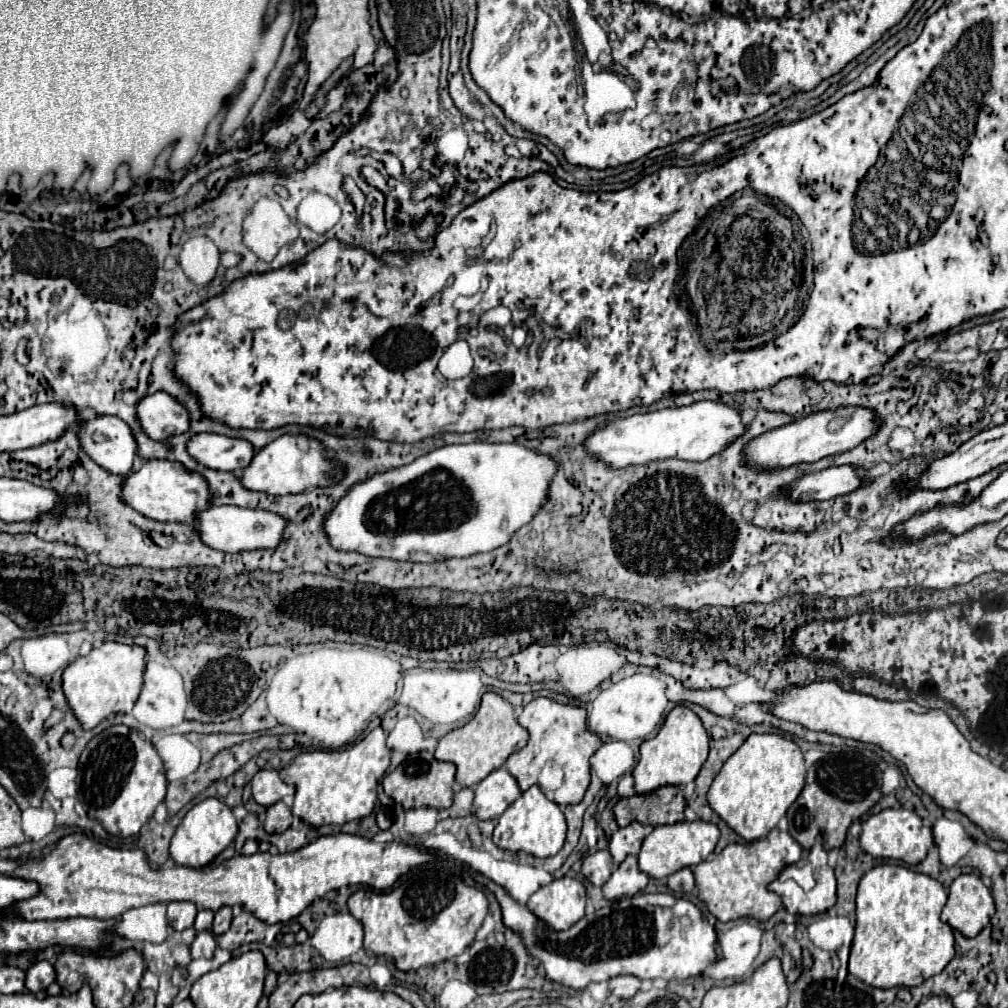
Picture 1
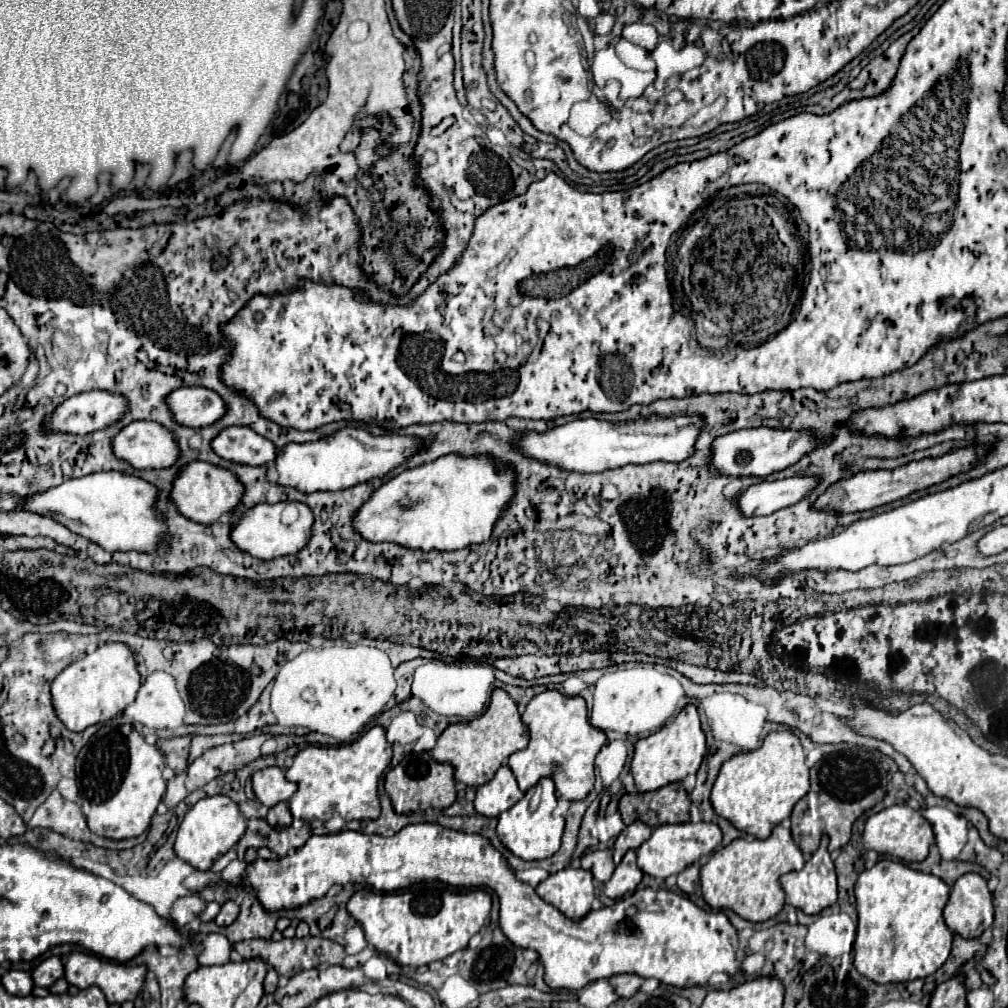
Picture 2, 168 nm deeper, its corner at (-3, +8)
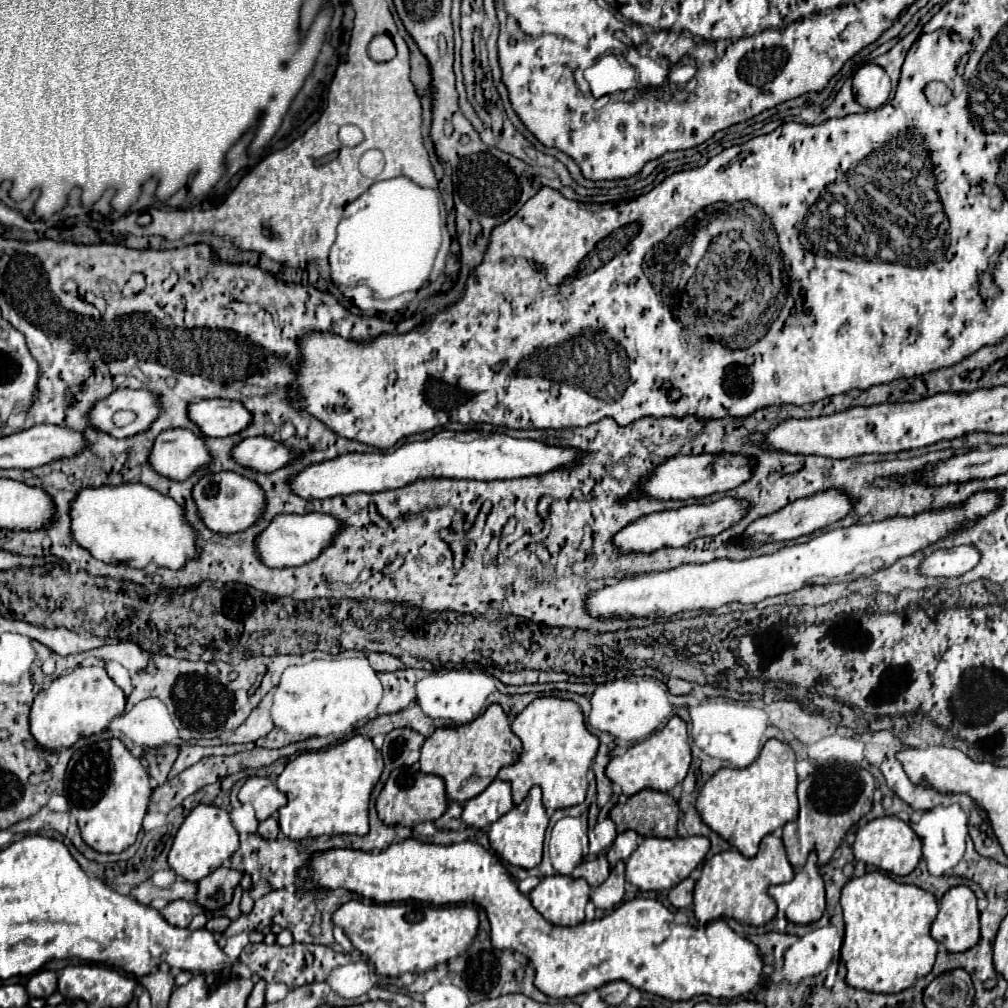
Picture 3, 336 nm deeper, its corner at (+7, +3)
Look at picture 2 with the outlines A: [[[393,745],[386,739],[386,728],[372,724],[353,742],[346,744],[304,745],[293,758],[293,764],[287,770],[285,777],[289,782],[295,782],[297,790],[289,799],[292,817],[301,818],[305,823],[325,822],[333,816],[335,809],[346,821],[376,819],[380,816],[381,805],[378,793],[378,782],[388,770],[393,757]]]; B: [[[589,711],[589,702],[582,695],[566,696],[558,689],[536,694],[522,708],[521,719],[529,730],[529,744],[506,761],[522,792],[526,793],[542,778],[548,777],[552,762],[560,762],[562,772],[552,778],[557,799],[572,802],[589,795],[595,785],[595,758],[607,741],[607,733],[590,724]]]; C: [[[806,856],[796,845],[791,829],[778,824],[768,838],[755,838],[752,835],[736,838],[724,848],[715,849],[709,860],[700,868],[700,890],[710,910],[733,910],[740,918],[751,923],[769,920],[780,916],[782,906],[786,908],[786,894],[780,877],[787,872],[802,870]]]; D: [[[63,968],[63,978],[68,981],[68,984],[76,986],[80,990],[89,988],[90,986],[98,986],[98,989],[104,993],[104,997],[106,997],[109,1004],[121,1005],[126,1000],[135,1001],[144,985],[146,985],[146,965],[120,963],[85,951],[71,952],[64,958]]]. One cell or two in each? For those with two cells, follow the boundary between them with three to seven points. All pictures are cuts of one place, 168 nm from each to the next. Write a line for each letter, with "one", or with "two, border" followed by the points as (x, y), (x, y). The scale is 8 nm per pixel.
A: one
B: one
C: one
D: one

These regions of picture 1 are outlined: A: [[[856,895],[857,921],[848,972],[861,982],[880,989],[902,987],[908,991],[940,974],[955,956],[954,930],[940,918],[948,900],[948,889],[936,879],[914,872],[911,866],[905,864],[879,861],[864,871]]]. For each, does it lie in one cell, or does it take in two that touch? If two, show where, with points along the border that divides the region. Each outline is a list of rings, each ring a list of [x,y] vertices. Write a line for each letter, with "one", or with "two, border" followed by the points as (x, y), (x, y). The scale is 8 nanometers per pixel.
A: one

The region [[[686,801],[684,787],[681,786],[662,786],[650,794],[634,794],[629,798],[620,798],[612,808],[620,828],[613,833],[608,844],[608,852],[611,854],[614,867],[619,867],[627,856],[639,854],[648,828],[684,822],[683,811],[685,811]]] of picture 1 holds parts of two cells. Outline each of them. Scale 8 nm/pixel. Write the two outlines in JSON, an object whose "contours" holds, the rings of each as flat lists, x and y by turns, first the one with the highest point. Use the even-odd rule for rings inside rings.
{"contours":[[[662,786,650,794,620,798,612,812,621,828,636,821,650,829,684,822,686,801,684,787]],[[634,821,624,828,620,827,617,832,613,833,608,844,608,852,611,854,615,868,619,867,619,864,621,864,627,856,639,854,647,832,647,826]]]}

